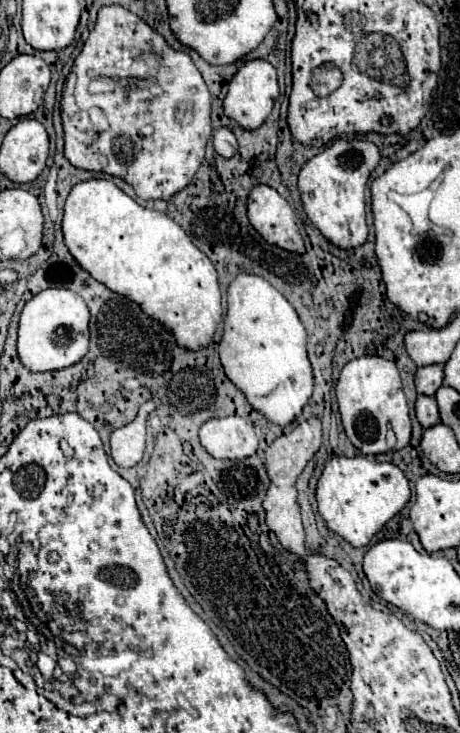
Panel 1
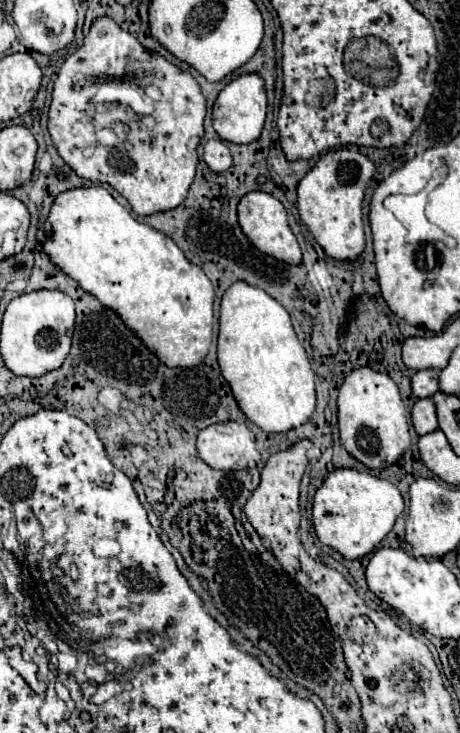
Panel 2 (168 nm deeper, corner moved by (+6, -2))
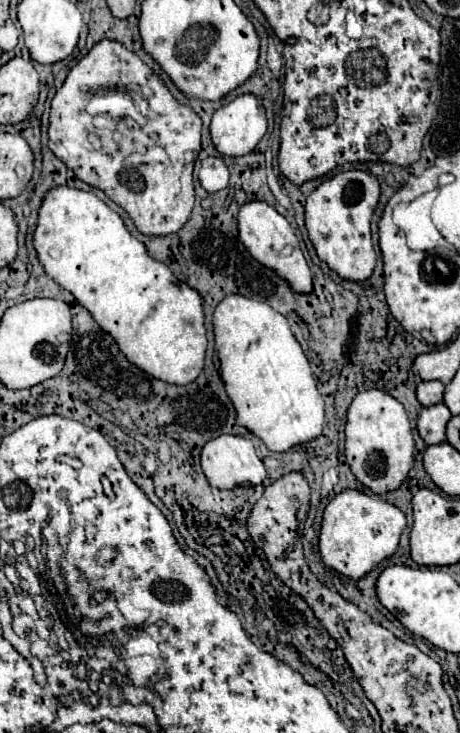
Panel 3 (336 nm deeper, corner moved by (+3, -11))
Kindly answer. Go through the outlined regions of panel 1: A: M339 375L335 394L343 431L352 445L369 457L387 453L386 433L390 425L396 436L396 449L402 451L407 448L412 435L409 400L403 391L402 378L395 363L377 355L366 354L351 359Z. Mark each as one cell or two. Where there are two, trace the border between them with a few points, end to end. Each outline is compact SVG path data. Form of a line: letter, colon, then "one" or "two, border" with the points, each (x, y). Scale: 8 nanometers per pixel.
A: one

